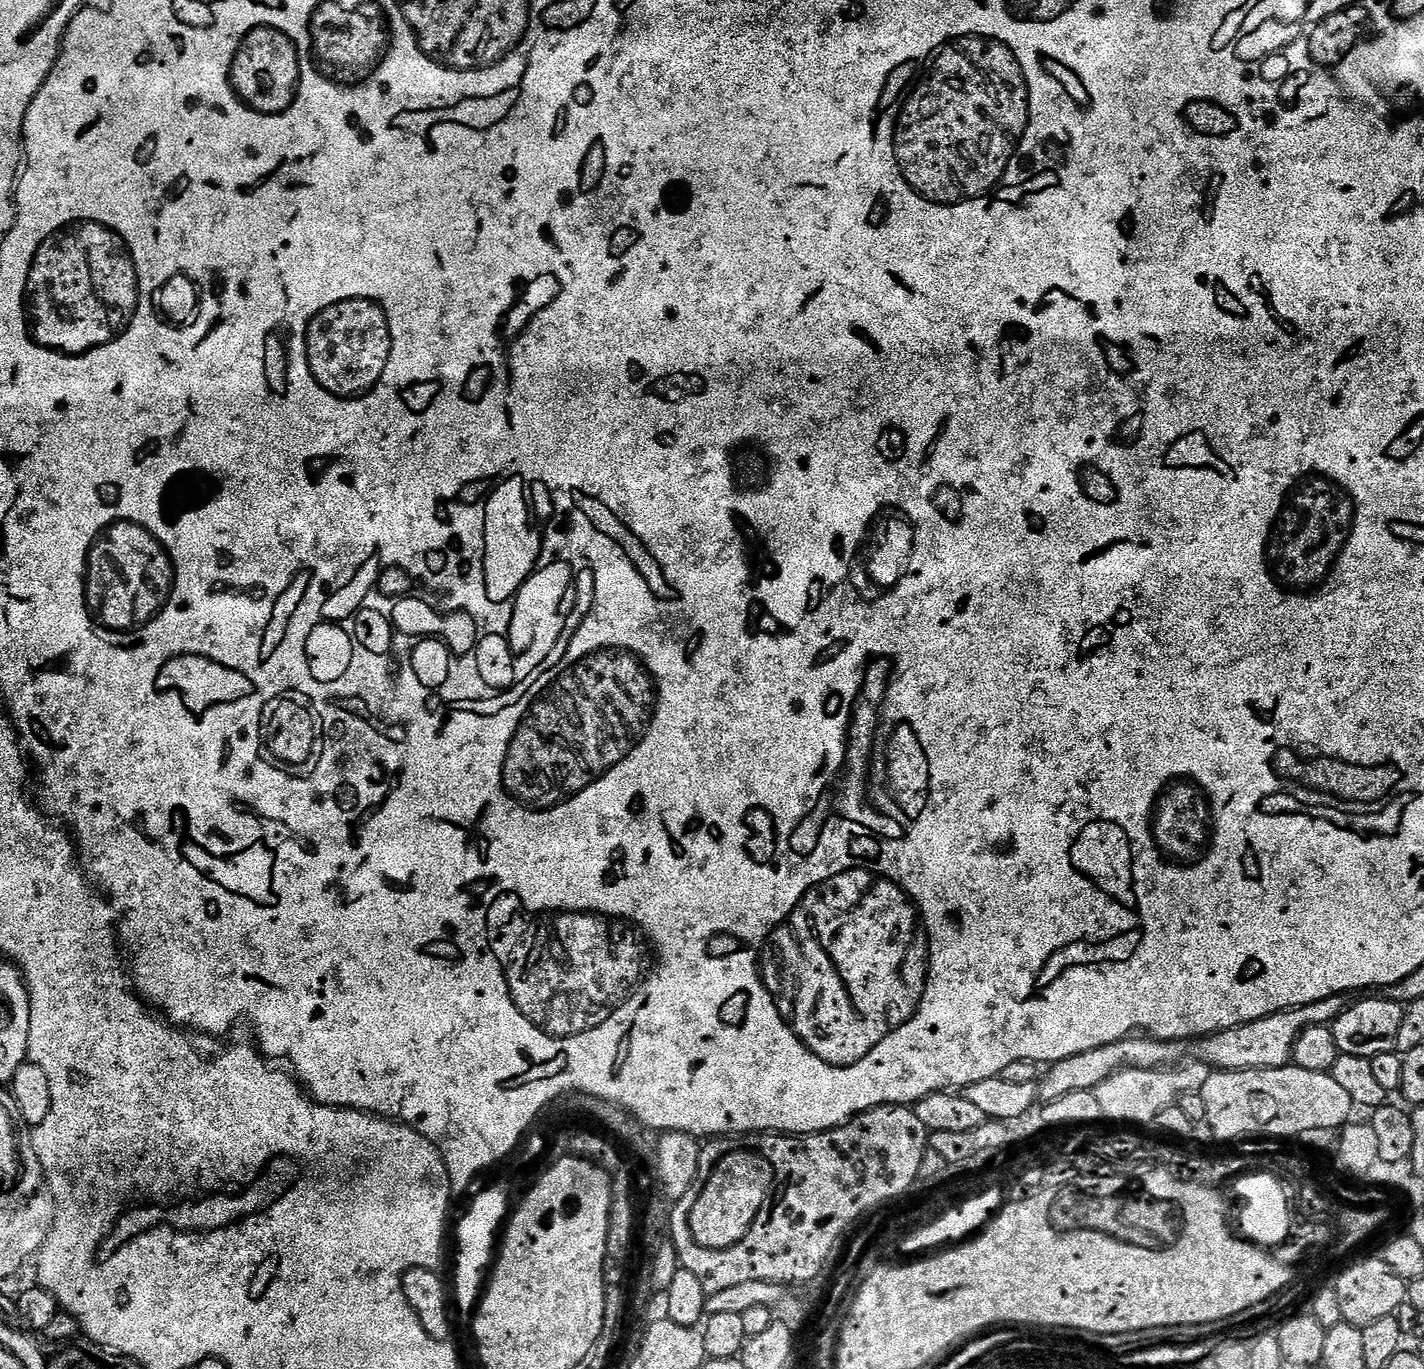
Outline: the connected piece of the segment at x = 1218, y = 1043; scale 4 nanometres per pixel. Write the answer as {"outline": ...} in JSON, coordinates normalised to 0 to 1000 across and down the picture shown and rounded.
{"outline":[[[943,727],[935,728],[928,732],[919,733],[916,736],[904,736],[886,745],[855,754],[853,757],[843,759],[842,774],[852,782],[869,783],[876,780],[904,780],[907,774],[910,759],[923,748],[935,749],[944,738],[945,730]]]}

